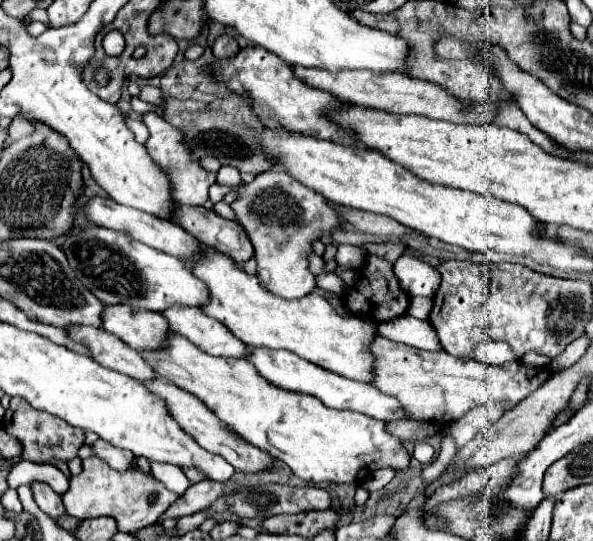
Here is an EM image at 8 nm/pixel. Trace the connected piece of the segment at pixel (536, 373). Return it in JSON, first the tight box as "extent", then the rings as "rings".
{"extent":[369,332,549,424],"rings":[[[375,332],[373,340],[369,342],[369,352],[373,354],[373,386],[381,390],[383,394],[389,394],[401,402],[401,408],[407,418],[411,420],[425,420],[425,422],[439,422],[439,424],[449,424],[459,420],[467,410],[481,406],[481,404],[505,404],[511,408],[525,396],[529,396],[535,388],[541,386],[549,378],[547,368],[533,368],[523,362],[509,362],[503,366],[489,366],[477,360],[461,360],[455,356],[449,356],[445,350],[429,352],[429,350],[419,350],[401,342],[393,342],[389,338],[379,336]]]}

